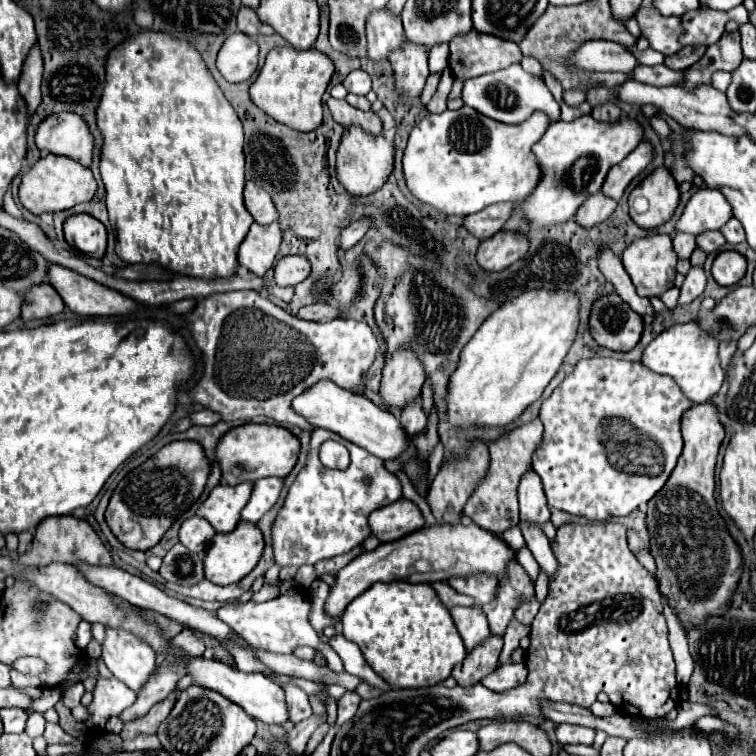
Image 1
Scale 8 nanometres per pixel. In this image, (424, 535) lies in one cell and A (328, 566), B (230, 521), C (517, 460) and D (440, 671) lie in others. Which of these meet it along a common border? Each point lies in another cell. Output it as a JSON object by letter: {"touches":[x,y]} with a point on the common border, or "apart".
{"A":{"touches":[349,562]},"B":"apart","C":{"touches":[483,528]},"D":{"touches":[383,582]}}

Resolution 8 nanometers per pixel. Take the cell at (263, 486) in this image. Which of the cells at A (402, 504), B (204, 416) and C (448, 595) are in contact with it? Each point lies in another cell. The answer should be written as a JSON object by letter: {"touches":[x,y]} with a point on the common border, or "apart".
{"A":"apart","B":"apart","C":"apart"}

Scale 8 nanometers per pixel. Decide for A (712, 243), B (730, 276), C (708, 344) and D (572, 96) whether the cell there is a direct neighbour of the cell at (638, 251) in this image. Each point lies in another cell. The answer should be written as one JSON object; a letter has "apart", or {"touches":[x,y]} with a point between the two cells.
{"A":"apart","B":"apart","C":"apart","D":"apart"}

